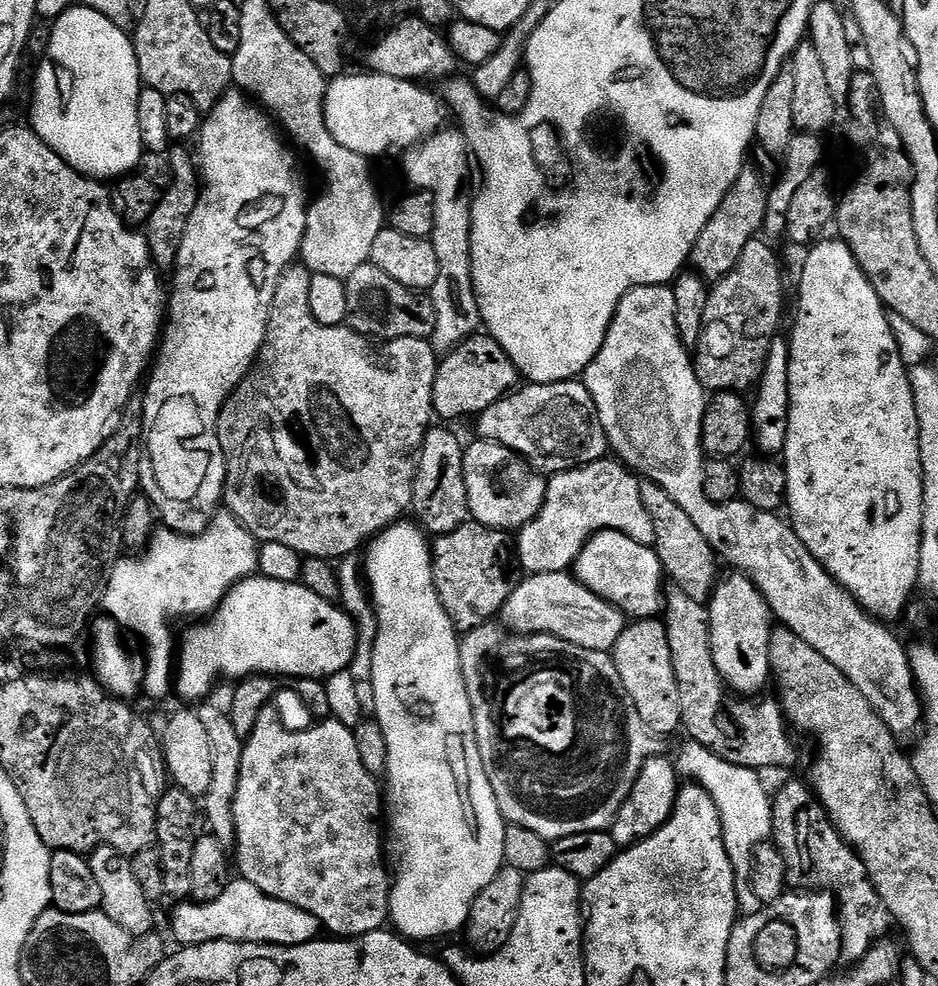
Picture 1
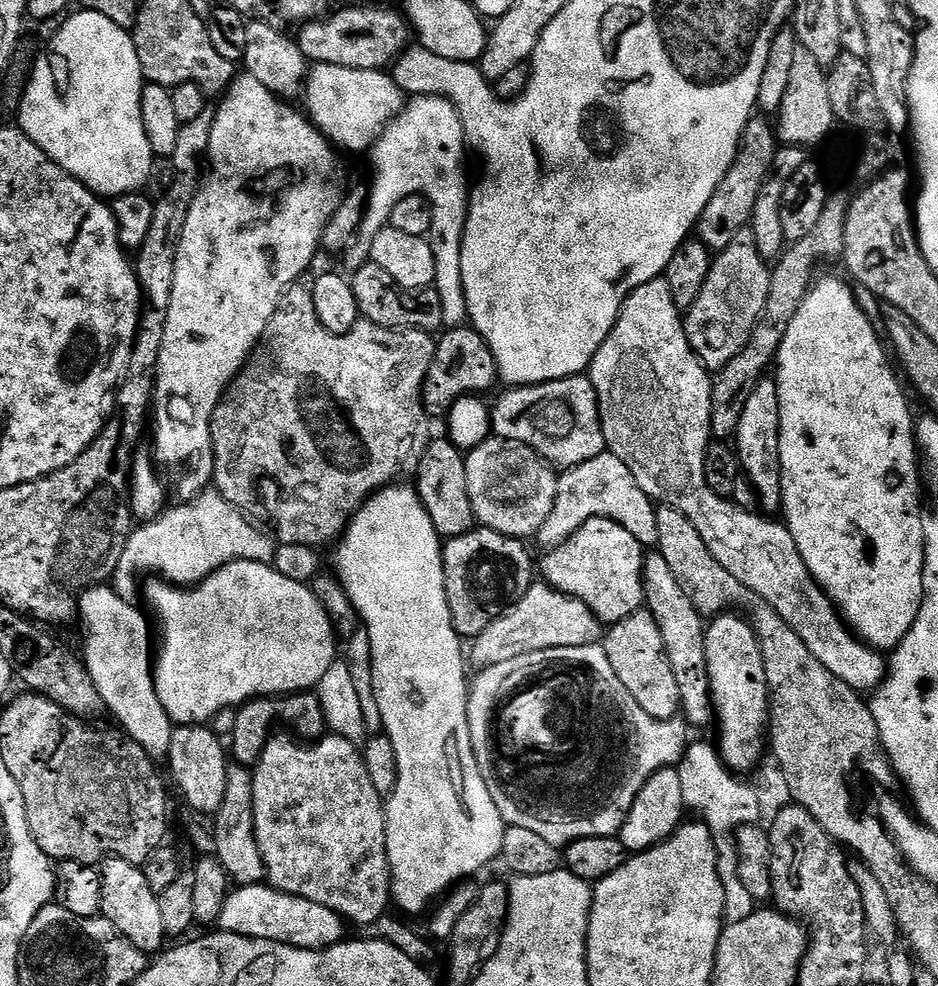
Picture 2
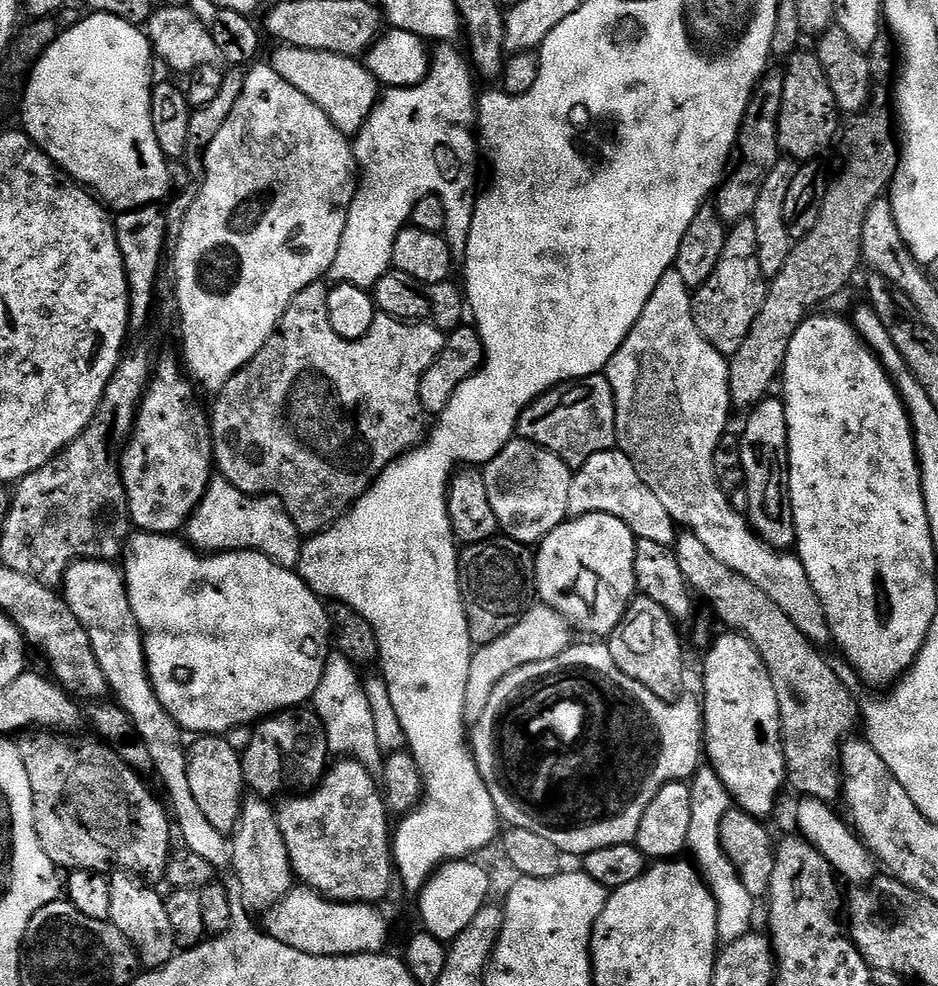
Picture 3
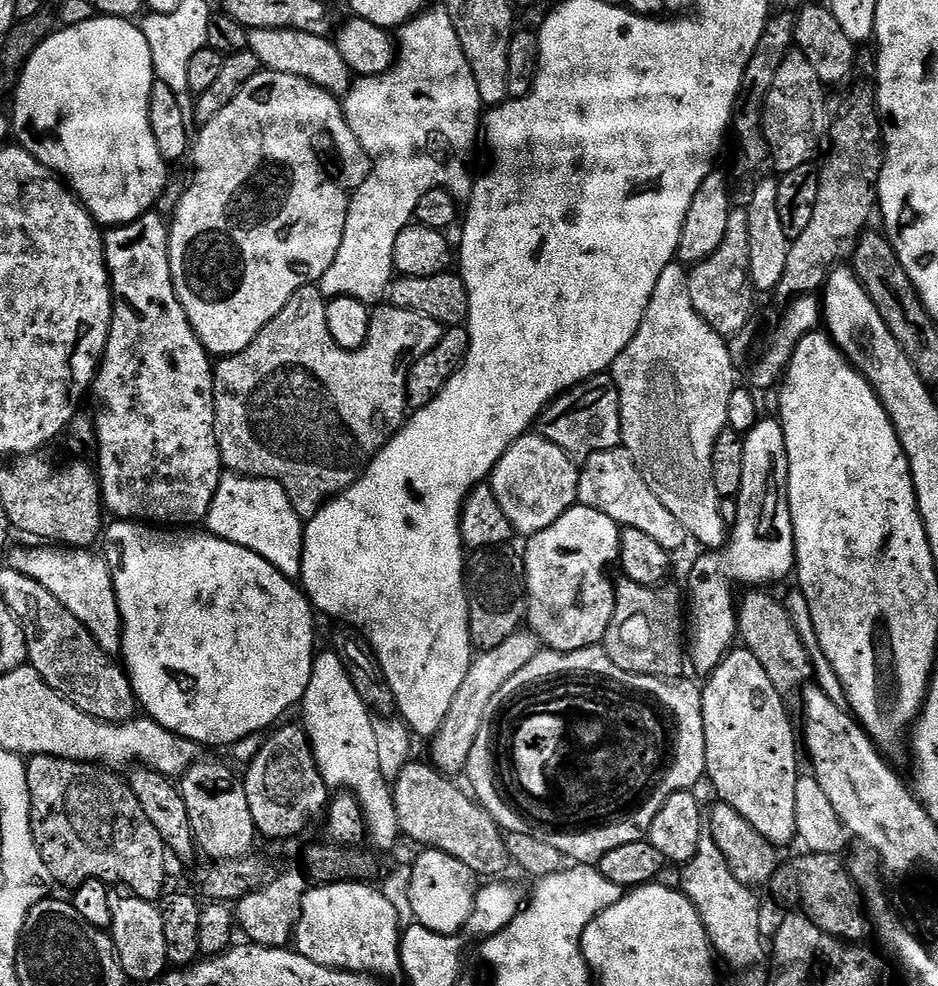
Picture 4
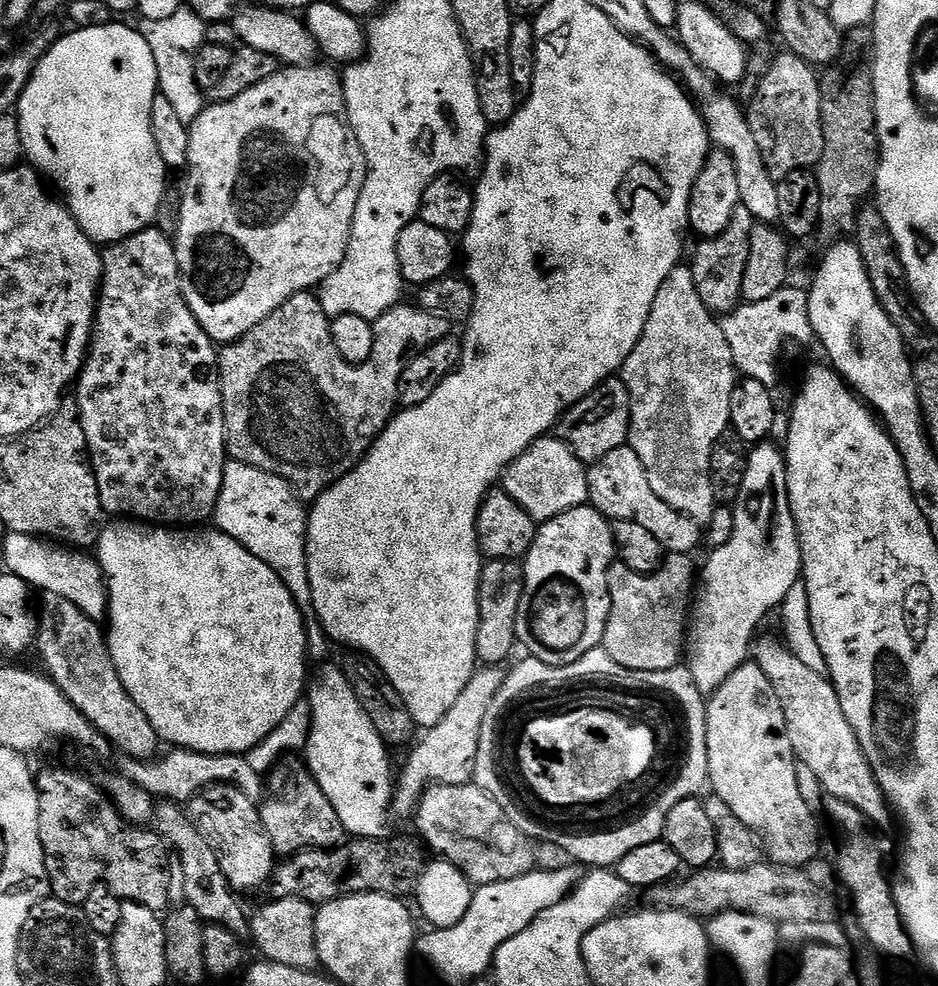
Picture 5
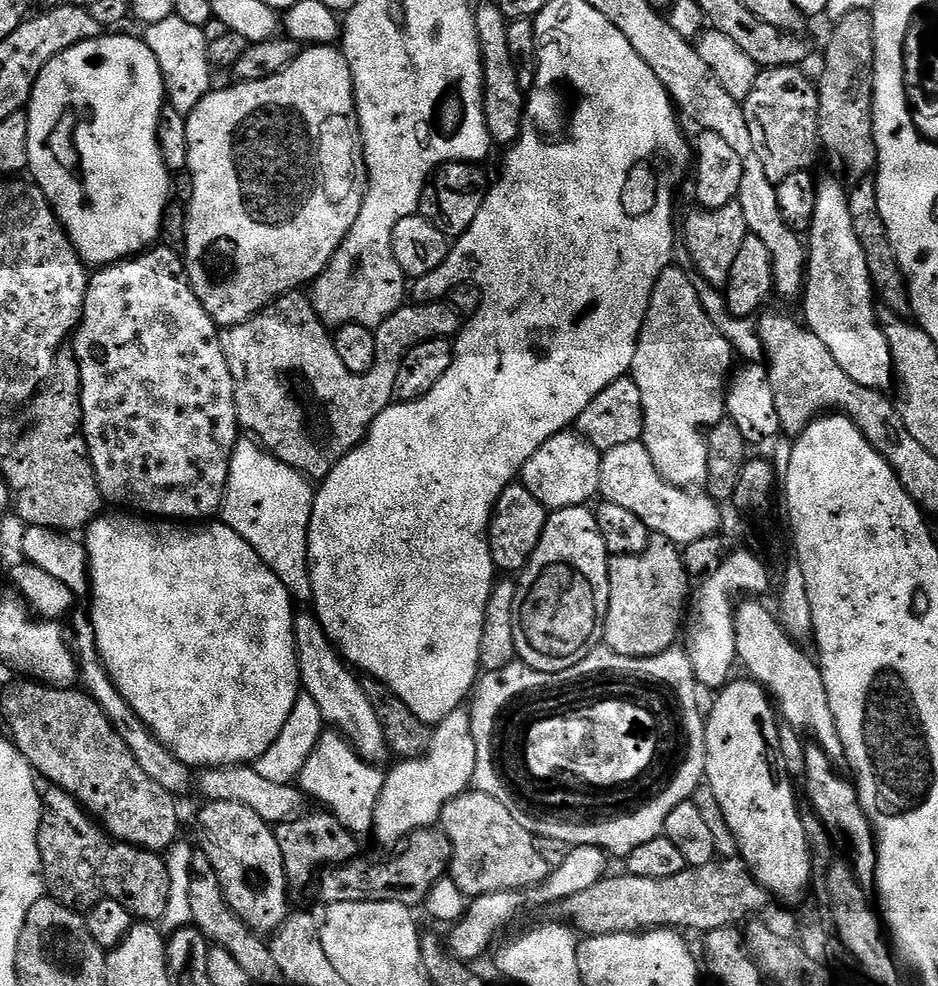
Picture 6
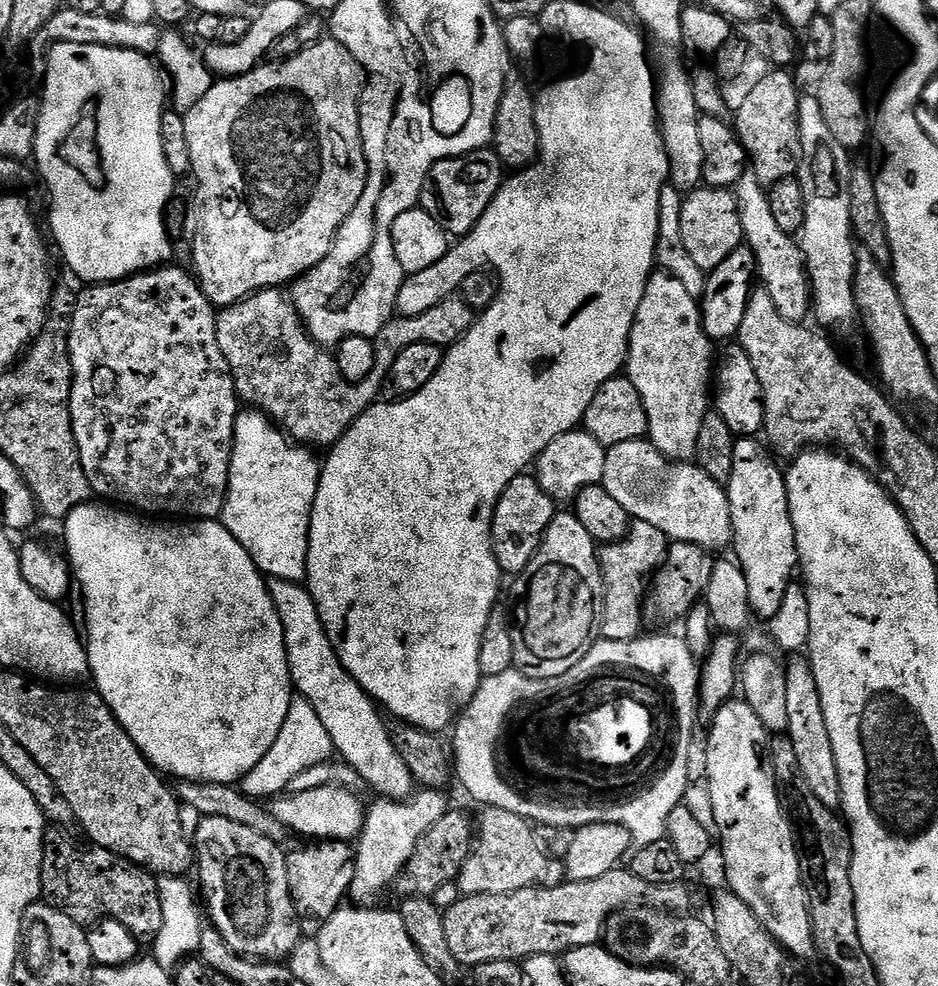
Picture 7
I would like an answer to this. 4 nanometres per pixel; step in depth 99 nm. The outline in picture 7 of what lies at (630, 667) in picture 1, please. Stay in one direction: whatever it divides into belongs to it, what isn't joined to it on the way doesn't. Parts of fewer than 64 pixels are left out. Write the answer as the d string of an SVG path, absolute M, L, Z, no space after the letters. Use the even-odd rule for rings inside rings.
M633 520L626 535L613 544L605 544L599 549L600 573L604 579L604 598L598 612L598 632L605 640L634 640L641 635L644 620L640 617L640 603L646 600L646 585L650 578L665 565L669 554L670 541L658 526L650 526L650 522Z

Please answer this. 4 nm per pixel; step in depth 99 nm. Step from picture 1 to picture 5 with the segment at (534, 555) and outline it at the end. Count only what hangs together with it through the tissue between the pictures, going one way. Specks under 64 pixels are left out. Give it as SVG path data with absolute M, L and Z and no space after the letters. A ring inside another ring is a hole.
M622 447L618 450L610 450L606 458L597 460L591 465L588 477L588 494L591 507L597 508L609 521L629 520L638 522L658 538L658 542L668 552L695 553L696 543L702 540L702 528L697 521L692 520L684 513L666 506L654 490L650 490L650 482L646 478L646 470L630 447Z

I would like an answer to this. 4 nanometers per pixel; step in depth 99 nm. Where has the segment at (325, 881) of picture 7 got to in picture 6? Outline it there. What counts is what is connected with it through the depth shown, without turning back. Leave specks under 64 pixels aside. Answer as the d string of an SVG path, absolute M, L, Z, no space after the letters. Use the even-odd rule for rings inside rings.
M324 810L319 811L312 813L309 811L294 820L275 825L278 850L282 850L282 862L288 875L289 885L293 889L304 888L311 880L313 883L314 877L323 869L357 859L357 837L335 815Z

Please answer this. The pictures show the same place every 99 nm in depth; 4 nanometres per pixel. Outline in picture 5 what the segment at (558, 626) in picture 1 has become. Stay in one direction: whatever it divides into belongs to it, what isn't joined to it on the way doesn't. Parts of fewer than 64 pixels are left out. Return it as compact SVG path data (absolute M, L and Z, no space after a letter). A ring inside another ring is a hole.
M480 666L466 682L466 690L458 694L454 706L446 710L442 722L427 729L415 741L416 749L408 756L404 769L399 769L392 795L391 810L397 817L413 815L420 803L420 795L429 784L470 784L475 773L475 758L478 757L479 738L482 735L483 718L490 707L490 702L498 694L506 672L500 666ZM421 739L421 740L420 740ZM420 740L420 741L419 741Z

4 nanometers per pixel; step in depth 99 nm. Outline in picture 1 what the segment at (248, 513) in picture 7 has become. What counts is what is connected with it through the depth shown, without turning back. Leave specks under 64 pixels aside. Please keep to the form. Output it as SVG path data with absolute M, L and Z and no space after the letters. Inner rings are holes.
M227 510L217 511L210 526L202 530L197 536L183 536L174 530L163 526L157 527L151 540L139 554L132 554L127 558L116 561L112 572L108 576L108 585L104 591L102 608L109 617L120 625L121 629L132 631L140 636L144 643L143 671L144 680L142 692L152 700L160 700L167 694L168 688L174 684L174 648L172 652L172 628L168 625L168 616L172 620L192 618L208 618L219 608L224 595L240 580L247 580L255 576L260 570L260 544L255 536L234 518Z

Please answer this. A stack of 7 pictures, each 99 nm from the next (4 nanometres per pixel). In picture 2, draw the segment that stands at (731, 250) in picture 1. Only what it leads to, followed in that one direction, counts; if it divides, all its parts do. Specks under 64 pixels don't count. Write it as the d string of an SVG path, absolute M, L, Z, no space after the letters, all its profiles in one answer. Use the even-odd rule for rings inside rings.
M756 114L744 127L744 136L740 140L740 151L736 153L736 161L730 166L726 178L714 190L714 198L706 202L706 210L702 210L698 225L699 239L708 245L713 253L719 254L724 248L738 238L743 228L752 223L754 206L767 185L772 174L772 166L776 163L778 151L778 132L767 115Z

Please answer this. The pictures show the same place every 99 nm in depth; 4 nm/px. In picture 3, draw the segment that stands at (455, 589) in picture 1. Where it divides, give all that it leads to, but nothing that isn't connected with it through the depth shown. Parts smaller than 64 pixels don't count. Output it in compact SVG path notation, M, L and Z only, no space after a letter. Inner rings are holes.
M497 534L486 542L459 549L460 593L473 645L494 642L528 611L536 592L536 557L527 544Z

